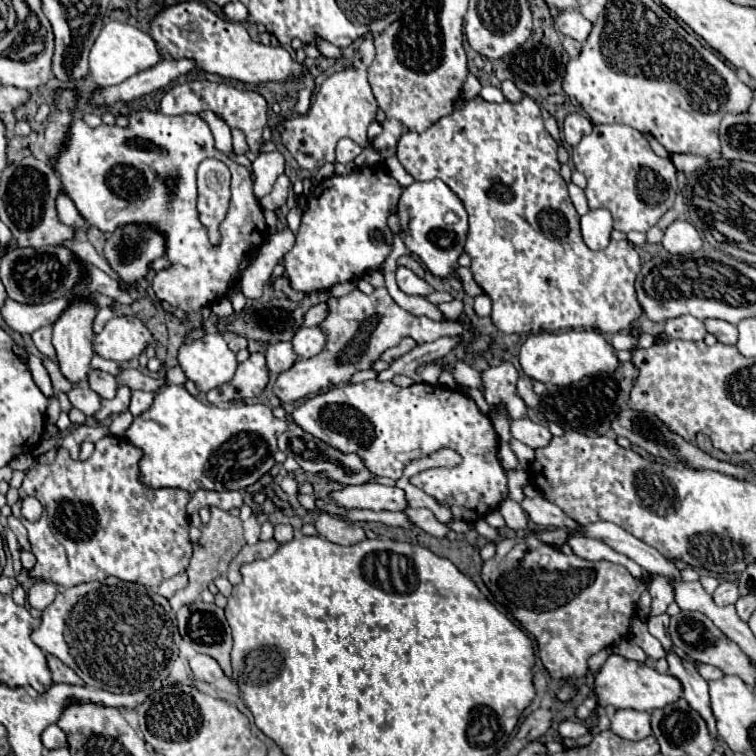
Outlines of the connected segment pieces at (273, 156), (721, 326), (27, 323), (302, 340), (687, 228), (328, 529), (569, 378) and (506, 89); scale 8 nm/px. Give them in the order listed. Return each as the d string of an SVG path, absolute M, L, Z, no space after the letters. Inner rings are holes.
M271 151L271 153L259 153L255 157L255 161L251 163L253 167L253 175L255 175L255 195L259 195L259 199L263 195L267 195L275 183L275 179L283 173L285 167L285 159L279 151Z
M705 319L705 327L709 333L713 333L717 337L719 343L725 343L725 345L737 343L737 327L735 325L721 321L721 319Z
M65 297L53 299L49 303L39 303L39 305L27 305L13 299L5 299L1 307L1 317L13 331L33 333L43 325L53 325L65 305L67 305Z
M301 327L295 333L293 349L301 359L309 359L325 347L325 341L327 341L327 337L321 327Z
M677 219L675 223L671 223L661 243L669 253L677 253L677 255L689 255L703 247L703 239L699 231L685 219Z
M327 513L319 515L319 519L315 521L315 527L325 539L329 539L333 543L339 543L339 545L355 545L355 543L367 539L363 527L353 525L351 521L335 519Z
M581 329L581 331L563 331L563 333L539 333L531 335L521 351L519 351L519 361L523 371L541 383L553 383L559 387L577 383L579 379L595 373L611 373L619 367L617 353L613 345L607 341L607 337L601 331L593 329Z
M505 81L503 87L501 87L501 91L503 91L505 99L511 101L511 103L519 103L519 101L523 99L523 93L521 93L521 91L511 83L511 81Z

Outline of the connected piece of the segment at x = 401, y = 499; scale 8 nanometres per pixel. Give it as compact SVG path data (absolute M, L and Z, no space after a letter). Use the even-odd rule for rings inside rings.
M349 485L339 491L331 491L329 499L343 509L403 511L407 507L405 493L399 487L385 485Z

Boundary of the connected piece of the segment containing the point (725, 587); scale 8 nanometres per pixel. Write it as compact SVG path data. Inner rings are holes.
M723 581L723 583L715 589L713 599L715 599L717 605L733 605L733 603L739 599L737 585L735 585L735 583L729 583L729 581Z

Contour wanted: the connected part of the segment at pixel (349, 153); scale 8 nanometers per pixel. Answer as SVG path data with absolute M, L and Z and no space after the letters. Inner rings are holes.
M341 139L341 141L337 143L337 161L339 161L339 163L349 163L349 161L353 161L361 151L363 151L363 149L361 149L355 141L351 141L351 139Z

